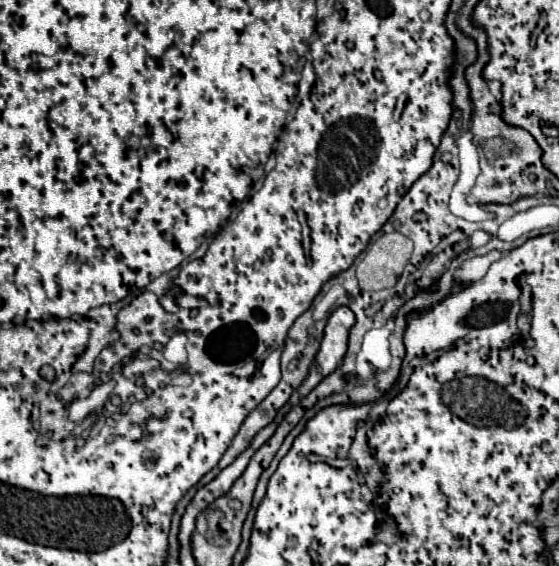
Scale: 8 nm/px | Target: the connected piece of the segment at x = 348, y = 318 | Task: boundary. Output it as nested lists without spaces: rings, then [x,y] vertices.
[[[336,307],[326,323],[320,349],[316,353],[316,371],[308,373],[304,383],[294,391],[290,397],[288,405],[296,405],[304,395],[308,395],[326,375],[330,375],[340,363],[346,353],[346,341],[348,341],[348,331],[354,325],[354,315],[348,307]]]

